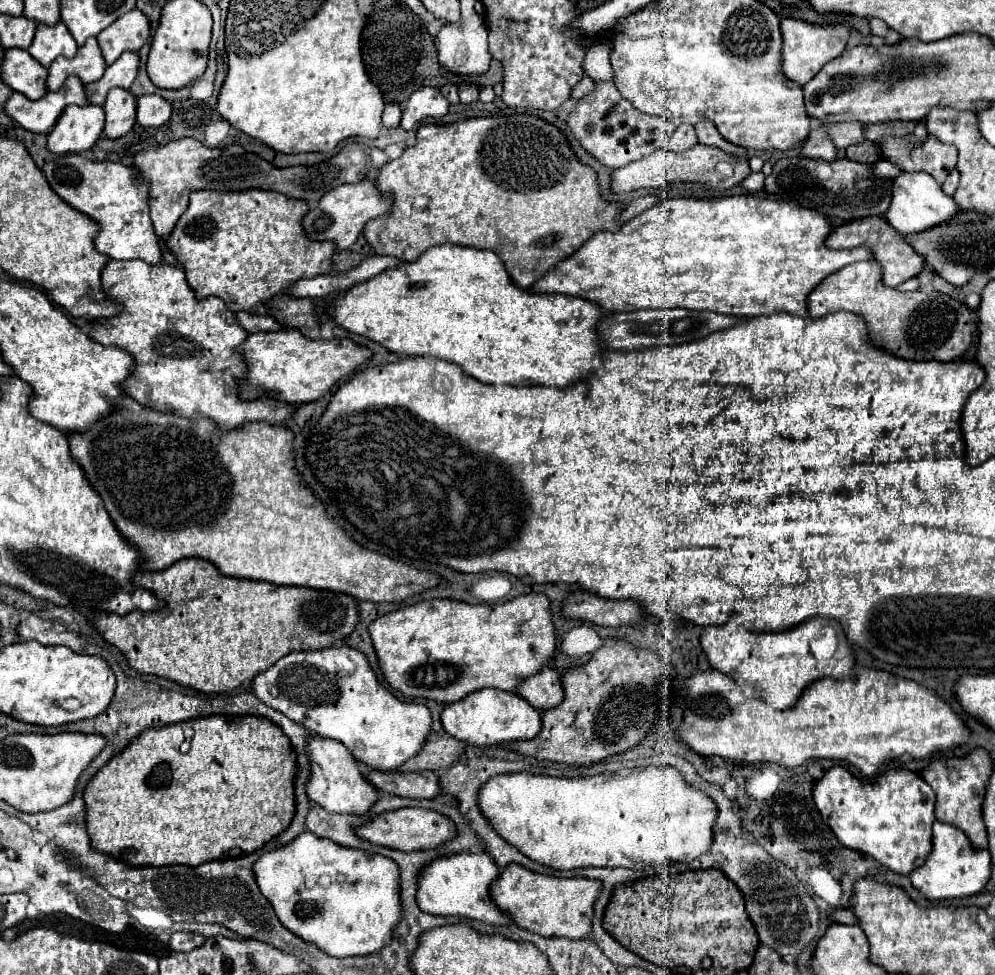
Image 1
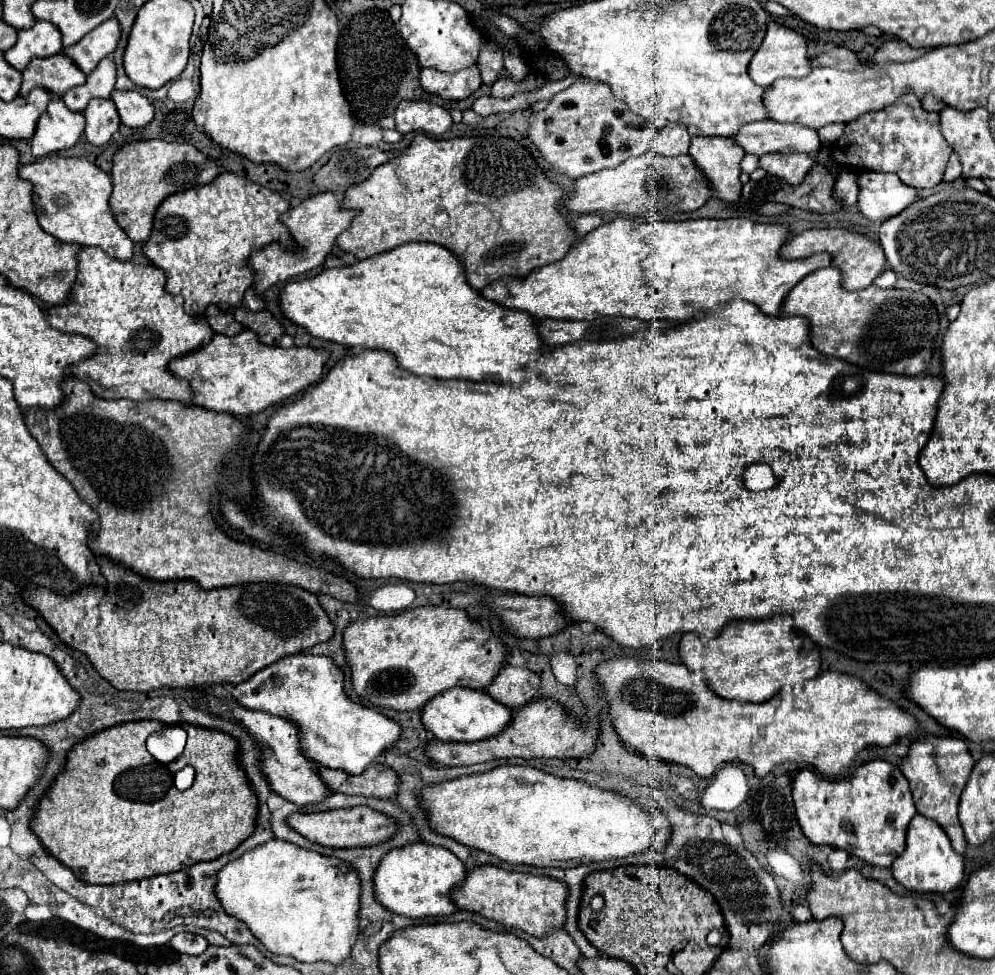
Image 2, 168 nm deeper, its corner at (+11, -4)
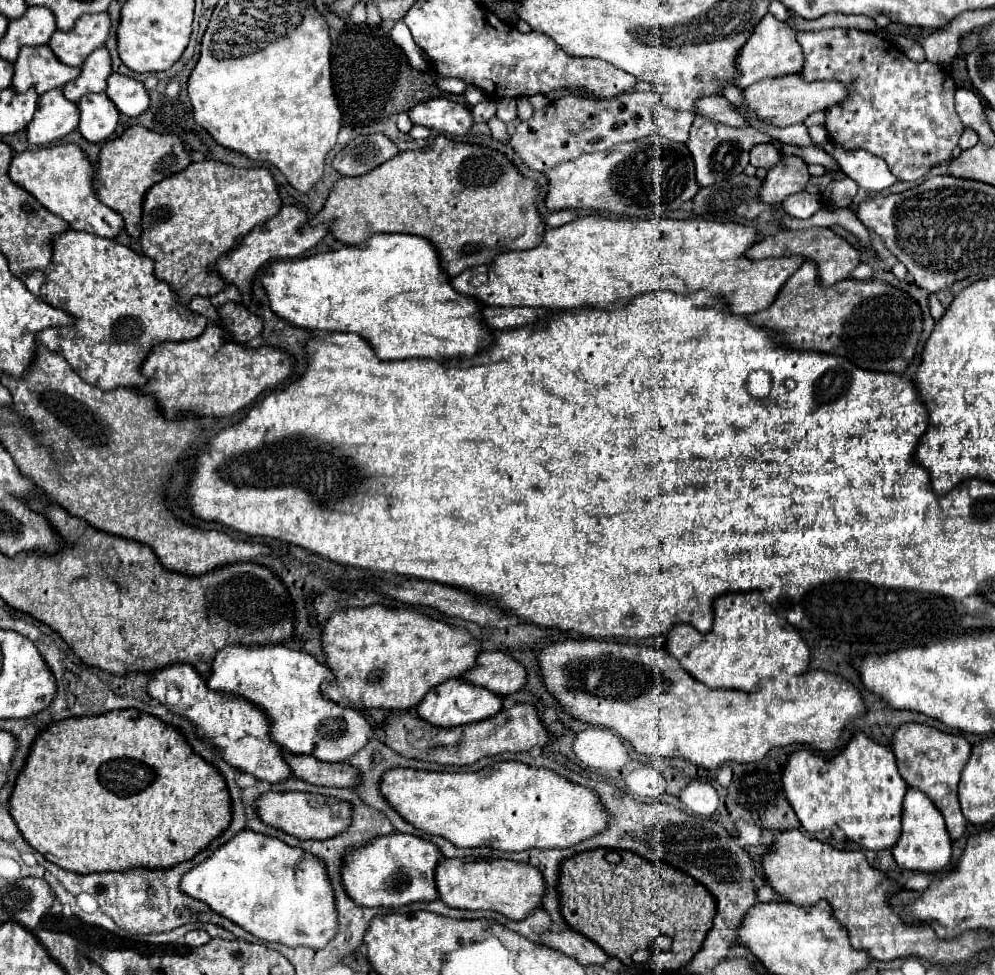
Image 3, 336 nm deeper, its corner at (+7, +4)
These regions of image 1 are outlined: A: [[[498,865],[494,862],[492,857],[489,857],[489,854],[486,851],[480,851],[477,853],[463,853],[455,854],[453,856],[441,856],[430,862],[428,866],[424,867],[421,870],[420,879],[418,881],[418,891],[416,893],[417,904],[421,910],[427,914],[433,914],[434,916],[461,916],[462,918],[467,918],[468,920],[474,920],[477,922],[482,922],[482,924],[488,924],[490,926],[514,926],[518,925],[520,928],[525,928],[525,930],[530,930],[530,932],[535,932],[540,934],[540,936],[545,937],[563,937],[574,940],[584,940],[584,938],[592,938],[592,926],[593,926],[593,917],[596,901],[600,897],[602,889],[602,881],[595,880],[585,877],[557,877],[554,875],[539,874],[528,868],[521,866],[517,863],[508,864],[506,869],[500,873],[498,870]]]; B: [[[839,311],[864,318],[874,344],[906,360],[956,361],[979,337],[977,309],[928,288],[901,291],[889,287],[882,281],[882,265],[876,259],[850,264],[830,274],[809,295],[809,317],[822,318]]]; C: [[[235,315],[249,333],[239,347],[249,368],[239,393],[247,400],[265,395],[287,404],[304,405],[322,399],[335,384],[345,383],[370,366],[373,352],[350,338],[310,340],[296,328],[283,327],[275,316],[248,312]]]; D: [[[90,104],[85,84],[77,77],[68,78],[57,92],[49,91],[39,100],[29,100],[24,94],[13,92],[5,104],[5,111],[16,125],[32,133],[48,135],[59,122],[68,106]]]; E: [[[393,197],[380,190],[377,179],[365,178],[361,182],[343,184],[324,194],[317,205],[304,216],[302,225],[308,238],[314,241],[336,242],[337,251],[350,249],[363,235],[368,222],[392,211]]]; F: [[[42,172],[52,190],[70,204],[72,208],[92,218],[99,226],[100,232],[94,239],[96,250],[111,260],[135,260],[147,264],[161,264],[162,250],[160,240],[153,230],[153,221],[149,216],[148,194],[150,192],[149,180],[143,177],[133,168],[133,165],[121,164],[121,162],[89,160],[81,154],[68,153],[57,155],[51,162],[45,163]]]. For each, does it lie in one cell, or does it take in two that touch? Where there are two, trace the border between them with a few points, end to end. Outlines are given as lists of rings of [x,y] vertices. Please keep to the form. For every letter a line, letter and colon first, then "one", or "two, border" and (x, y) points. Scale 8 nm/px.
A: two, border (501, 873), (491, 883), (489, 893), (491, 898), (515, 923)
B: one
C: two, border (283, 327), (275, 331), (257, 331), (249, 334)
D: one
E: one
F: one

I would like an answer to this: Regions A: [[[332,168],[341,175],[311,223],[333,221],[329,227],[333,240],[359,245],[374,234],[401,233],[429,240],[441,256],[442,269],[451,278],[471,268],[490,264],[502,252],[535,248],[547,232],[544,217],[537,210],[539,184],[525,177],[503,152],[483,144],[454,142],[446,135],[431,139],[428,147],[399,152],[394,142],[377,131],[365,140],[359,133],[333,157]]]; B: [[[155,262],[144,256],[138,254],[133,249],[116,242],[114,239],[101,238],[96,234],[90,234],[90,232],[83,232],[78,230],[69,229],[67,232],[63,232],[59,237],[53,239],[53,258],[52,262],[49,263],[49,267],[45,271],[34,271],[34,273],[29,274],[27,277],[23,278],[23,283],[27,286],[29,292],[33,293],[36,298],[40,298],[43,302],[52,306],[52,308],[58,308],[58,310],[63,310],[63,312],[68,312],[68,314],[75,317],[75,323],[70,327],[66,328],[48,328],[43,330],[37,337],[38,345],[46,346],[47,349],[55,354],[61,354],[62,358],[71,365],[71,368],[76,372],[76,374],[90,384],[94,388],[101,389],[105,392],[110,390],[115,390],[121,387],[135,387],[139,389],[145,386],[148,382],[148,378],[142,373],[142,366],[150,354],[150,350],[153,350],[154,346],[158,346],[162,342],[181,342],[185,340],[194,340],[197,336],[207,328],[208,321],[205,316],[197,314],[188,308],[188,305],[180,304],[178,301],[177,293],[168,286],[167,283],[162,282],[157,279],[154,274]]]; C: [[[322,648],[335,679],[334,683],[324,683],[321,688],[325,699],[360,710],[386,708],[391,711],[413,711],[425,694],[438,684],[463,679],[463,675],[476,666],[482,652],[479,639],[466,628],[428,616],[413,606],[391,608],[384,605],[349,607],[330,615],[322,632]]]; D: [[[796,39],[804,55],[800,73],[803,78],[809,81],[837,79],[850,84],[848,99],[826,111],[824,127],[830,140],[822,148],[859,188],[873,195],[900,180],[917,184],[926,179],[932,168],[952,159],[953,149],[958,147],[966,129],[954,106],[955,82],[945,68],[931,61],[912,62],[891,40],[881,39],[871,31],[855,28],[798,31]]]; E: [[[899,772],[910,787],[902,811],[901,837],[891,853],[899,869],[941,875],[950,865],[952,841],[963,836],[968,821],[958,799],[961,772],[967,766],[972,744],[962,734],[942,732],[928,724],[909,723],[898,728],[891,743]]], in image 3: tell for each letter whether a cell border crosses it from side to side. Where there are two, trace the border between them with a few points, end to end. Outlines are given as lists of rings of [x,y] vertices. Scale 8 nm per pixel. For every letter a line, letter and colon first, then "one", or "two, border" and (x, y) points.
A: two, border (400, 152), (362, 175), (342, 177)
B: one
C: one
D: two, border (829, 141), (844, 149), (864, 149), (873, 153), (885, 162), (899, 180)
E: two, border (910, 787), (915, 787), (929, 798), (941, 814), (948, 836), (952, 840)

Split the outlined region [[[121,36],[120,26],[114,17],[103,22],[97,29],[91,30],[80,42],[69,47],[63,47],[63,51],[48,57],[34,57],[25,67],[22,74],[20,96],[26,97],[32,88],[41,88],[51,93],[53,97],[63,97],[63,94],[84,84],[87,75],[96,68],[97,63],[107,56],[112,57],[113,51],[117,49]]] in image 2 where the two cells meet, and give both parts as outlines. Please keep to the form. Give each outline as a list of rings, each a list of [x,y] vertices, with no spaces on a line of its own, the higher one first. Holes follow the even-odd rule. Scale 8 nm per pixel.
[[[114,17],[103,22],[97,29],[91,30],[80,42],[63,47],[65,56],[72,59],[75,66],[84,74],[89,75],[97,63],[107,56],[112,57],[117,49],[121,36],[120,26]]]
[[[62,51],[54,56],[32,58],[21,74],[20,96],[23,97],[29,95],[32,88],[45,89],[53,97],[63,97],[67,90],[84,84],[87,78]]]

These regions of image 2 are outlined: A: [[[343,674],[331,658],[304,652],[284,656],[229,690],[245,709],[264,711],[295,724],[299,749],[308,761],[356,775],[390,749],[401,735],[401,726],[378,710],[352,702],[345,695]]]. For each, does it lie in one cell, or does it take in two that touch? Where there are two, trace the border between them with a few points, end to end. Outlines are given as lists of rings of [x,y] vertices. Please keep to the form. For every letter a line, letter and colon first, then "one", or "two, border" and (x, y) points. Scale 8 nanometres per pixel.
A: one

